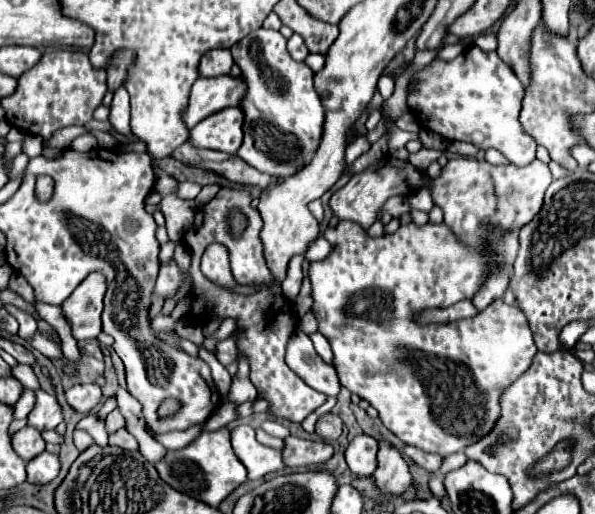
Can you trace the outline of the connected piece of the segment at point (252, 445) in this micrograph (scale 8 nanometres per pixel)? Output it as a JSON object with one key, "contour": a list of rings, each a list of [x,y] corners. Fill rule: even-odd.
{"contour":[[[240,424],[232,430],[232,446],[240,462],[246,466],[250,480],[258,480],[264,478],[266,474],[286,468],[282,452],[260,444],[256,440],[254,428],[248,424]]]}

